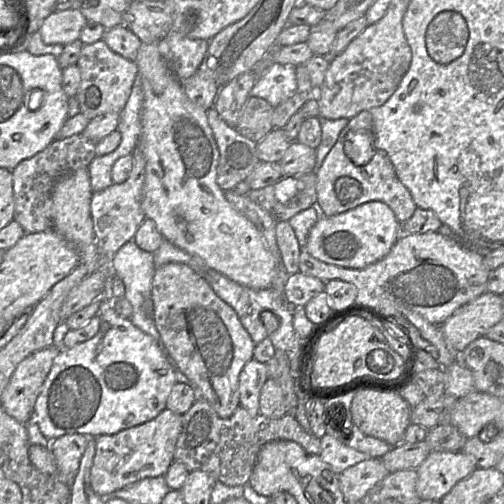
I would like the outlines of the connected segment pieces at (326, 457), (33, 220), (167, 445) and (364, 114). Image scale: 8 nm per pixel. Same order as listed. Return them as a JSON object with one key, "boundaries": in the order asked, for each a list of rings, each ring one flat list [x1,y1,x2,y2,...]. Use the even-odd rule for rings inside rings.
{"boundaries":[[[325,434,320,438,320,458,328,463,336,474,342,473,345,469,372,457,369,454,359,452,337,438]],[[76,134,64,139,54,139,46,148,34,156,22,160,12,170,14,193,14,216,25,233,43,232,52,228,52,189,55,182,69,172,87,168,95,157,97,142]],[[164,409,154,419,112,435,95,437,96,449,90,471,91,487,100,497,147,477,164,476,174,461,182,415]],[[365,110,349,119,340,132,335,145,325,157,316,174,317,207,321,216,334,216,371,201,380,201,390,207,402,224,415,212,417,206,409,190,399,180,392,162,385,151,376,149,371,160,364,166,356,166,344,153,344,141,351,131,372,131,370,111]]]}

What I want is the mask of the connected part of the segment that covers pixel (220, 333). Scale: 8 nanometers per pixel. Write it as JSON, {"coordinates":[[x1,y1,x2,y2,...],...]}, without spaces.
{"coordinates":[[168,263,155,269,151,298,153,320,163,344,179,370,200,390,219,417,229,418,240,405,239,374,253,358,254,342,243,327,235,310,221,300,207,281,188,265]]}

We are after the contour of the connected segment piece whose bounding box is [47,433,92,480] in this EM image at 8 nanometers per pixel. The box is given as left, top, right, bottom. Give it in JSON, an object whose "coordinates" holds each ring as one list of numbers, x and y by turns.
{"coordinates":[[66,434,56,439,48,439,48,449,55,458,58,475,65,480,71,480,77,473,81,457,87,446,89,437,83,434]]}

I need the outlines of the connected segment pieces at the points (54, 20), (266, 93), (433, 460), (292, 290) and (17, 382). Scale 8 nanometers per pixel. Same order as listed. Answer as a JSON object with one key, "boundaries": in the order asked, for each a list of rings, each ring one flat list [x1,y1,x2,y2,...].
{"boundaries":[[[76,9,52,12,38,30,45,44,63,46,79,39,88,20]],[[270,64,259,76,250,91,250,97,266,100,276,107,297,92,296,66,290,64]],[[432,451,417,467,416,491,423,500,441,499,477,465,472,457,456,452]],[[297,272,288,275,284,287,284,298,291,307,305,306,311,298,323,291,325,292,324,281]],[[52,345,23,359,1,394,4,411,22,424,33,419,35,401,60,348]]]}

